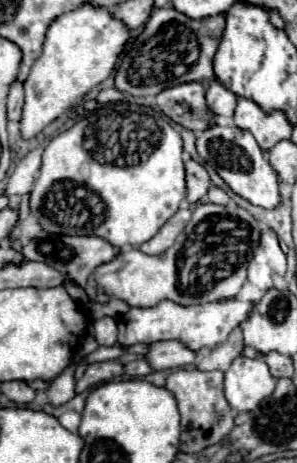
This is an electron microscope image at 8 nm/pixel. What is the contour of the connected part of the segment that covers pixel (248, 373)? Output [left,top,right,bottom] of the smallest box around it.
[225,356,277,412]

